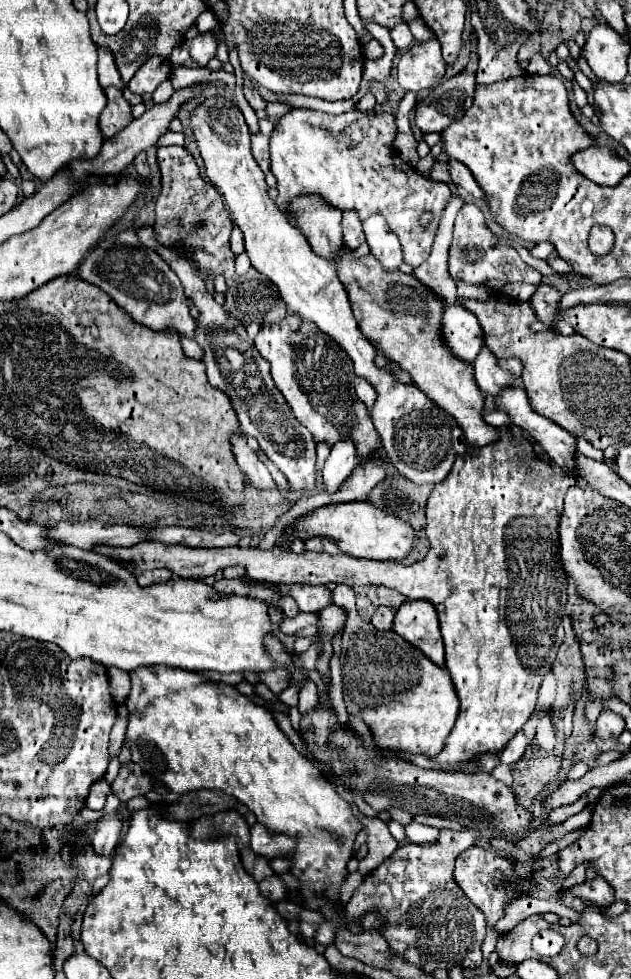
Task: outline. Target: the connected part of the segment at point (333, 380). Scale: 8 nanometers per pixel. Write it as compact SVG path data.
M288 315L280 323L262 325L256 337L256 349L266 361L270 361L270 373L276 387L286 397L294 417L306 425L316 443L324 441L328 447L332 447L338 443L338 439L350 439L358 449L358 465L364 465L374 455L380 455L386 469L386 479L394 479L396 473L390 459L382 451L382 443L370 421L370 411L354 395L356 375L352 361L328 335L320 333L314 323L304 321L298 315Z

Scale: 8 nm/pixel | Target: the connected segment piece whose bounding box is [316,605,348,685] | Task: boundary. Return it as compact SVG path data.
M328 605L320 615L320 627L322 627L322 637L324 637L324 655L318 659L316 669L322 673L322 679L326 681L326 685L330 685L330 671L328 671L328 661L332 657L332 635L336 631L342 631L346 625L346 611L338 605Z

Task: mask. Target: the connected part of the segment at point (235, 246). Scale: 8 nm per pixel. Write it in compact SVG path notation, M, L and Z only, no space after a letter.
M235 226L231 233L230 238L230 247L231 250L236 253L236 255L240 255L240 253L244 253L245 247L244 247L244 237L240 229Z

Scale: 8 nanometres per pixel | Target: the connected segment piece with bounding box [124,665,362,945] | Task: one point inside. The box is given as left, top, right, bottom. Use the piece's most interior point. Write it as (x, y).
(193, 733)

